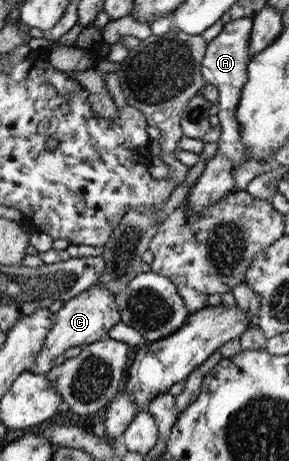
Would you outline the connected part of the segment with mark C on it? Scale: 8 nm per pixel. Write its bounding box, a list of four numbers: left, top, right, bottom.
[26,283,121,375]

